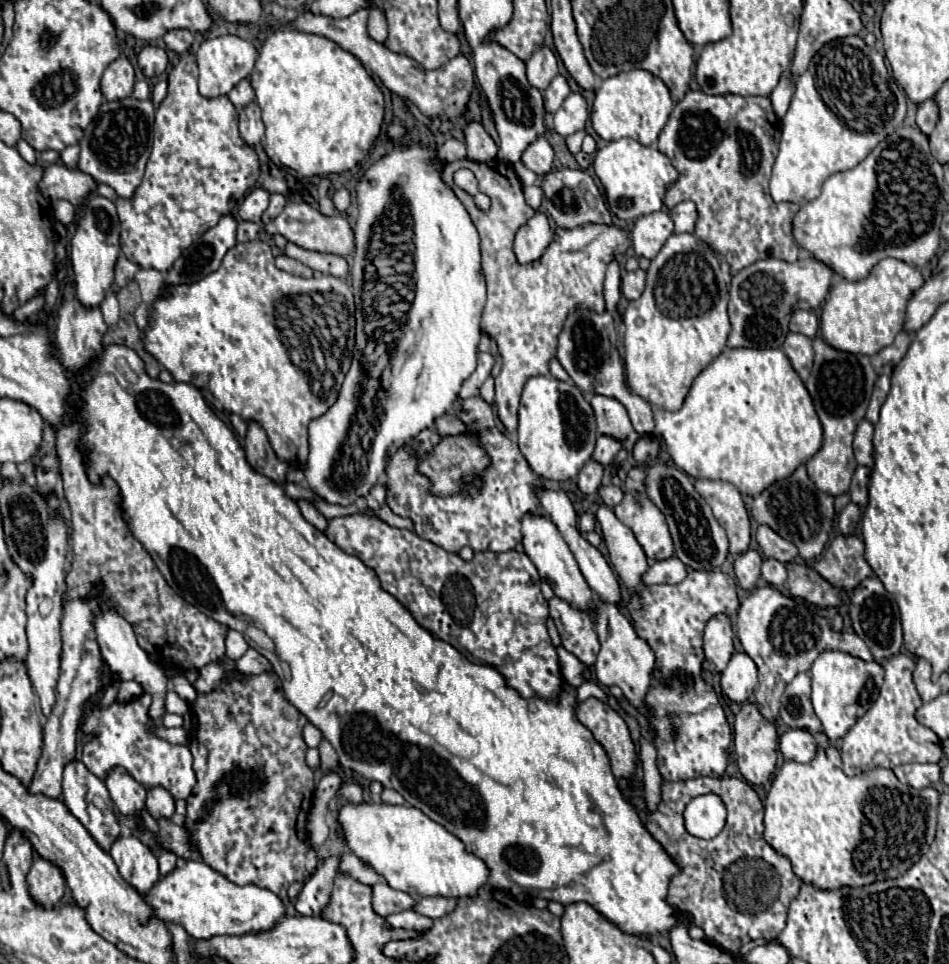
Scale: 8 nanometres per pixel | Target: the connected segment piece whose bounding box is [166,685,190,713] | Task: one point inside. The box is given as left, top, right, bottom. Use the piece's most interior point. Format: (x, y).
(174, 704)

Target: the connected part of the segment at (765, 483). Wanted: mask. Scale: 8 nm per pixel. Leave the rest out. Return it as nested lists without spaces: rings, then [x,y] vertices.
[[[724,349],[692,383],[682,409],[678,411],[666,411],[660,407],[652,407],[654,411],[654,421],[656,421],[656,429],[654,435],[662,437],[670,457],[674,459],[674,463],[684,469],[690,477],[694,479],[718,479],[718,481],[726,481],[730,485],[734,485],[742,495],[760,495],[764,489],[768,489],[774,481],[786,479],[790,477],[790,473],[794,473],[794,469],[802,463],[806,463],[814,453],[818,453],[818,449],[822,447],[822,425],[818,421],[816,409],[812,409],[812,397],[806,393],[806,387],[802,383],[802,379],[798,377],[798,373],[794,373],[794,367],[790,365],[790,361],[786,361],[786,355],[780,349]]]

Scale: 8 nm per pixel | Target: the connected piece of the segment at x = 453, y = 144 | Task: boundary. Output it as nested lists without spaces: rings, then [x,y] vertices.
[[[450,137],[450,139],[438,149],[438,157],[440,157],[442,161],[446,161],[446,163],[450,163],[450,161],[458,161],[458,159],[466,157],[466,147],[464,147],[462,141]]]

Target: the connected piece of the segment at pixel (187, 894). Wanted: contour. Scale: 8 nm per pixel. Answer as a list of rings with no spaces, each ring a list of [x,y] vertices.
[[[184,861],[168,875],[160,877],[148,893],[140,897],[150,905],[154,917],[166,925],[176,923],[186,929],[192,939],[210,939],[214,935],[244,935],[270,929],[286,913],[284,903],[268,889],[256,885],[236,885],[204,861]]]

